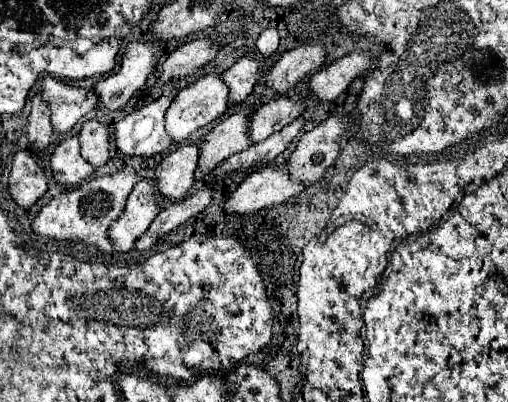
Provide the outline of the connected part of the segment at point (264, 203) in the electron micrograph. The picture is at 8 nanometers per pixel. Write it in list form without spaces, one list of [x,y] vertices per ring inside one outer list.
[[[286,164],[266,166],[244,178],[242,184],[228,196],[224,208],[238,214],[258,212],[262,208],[276,206],[302,190],[304,184],[290,178]]]

